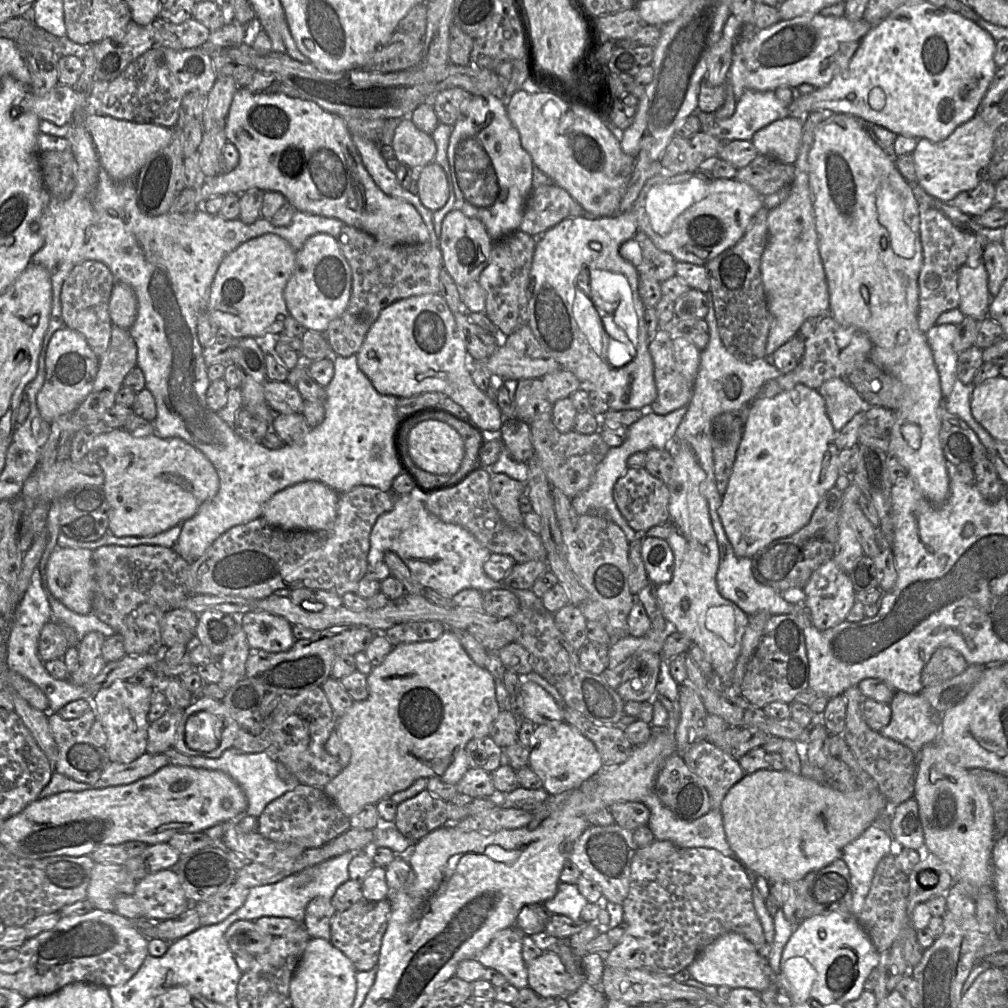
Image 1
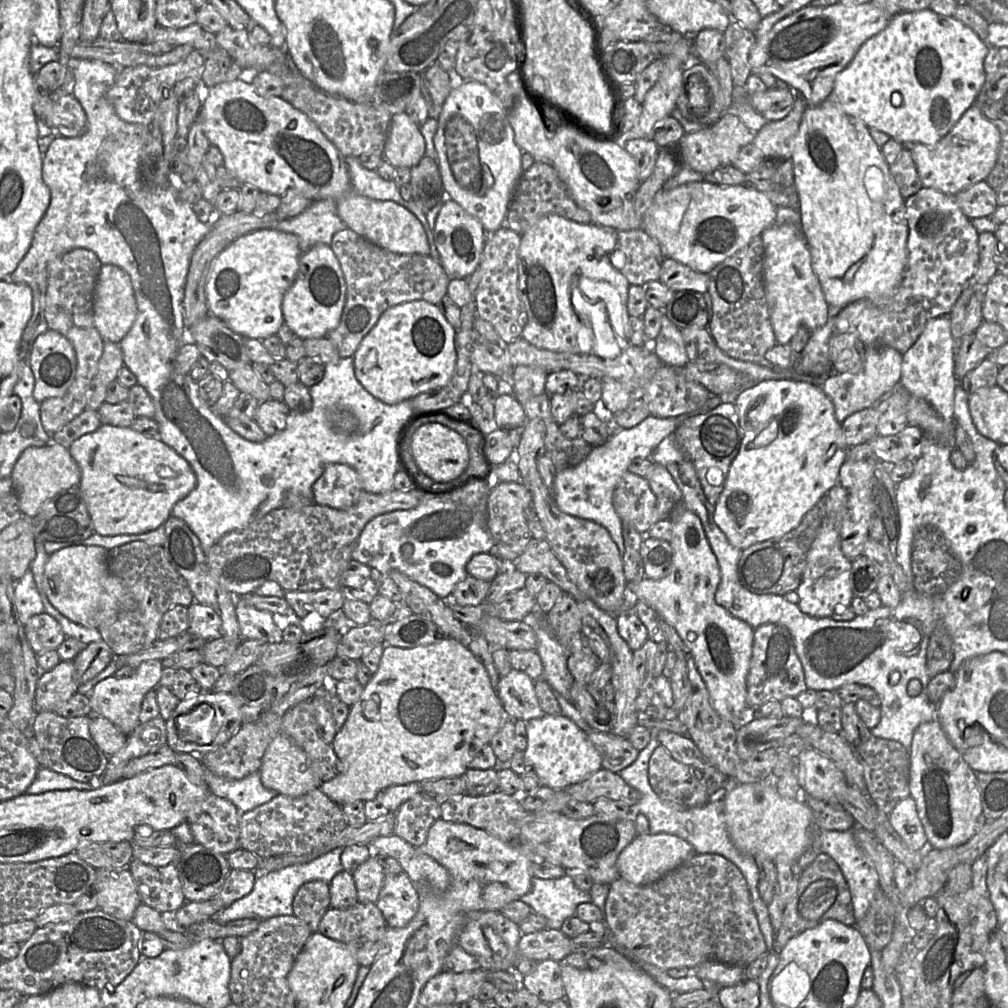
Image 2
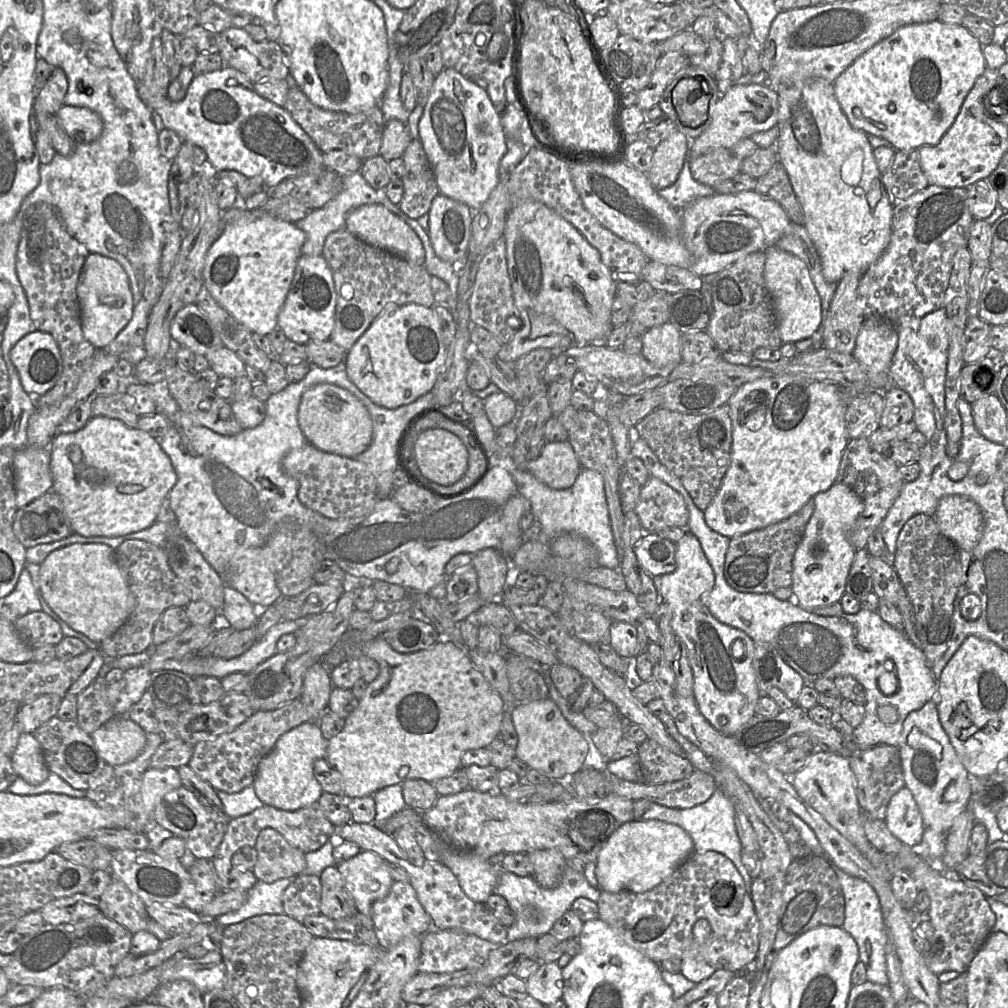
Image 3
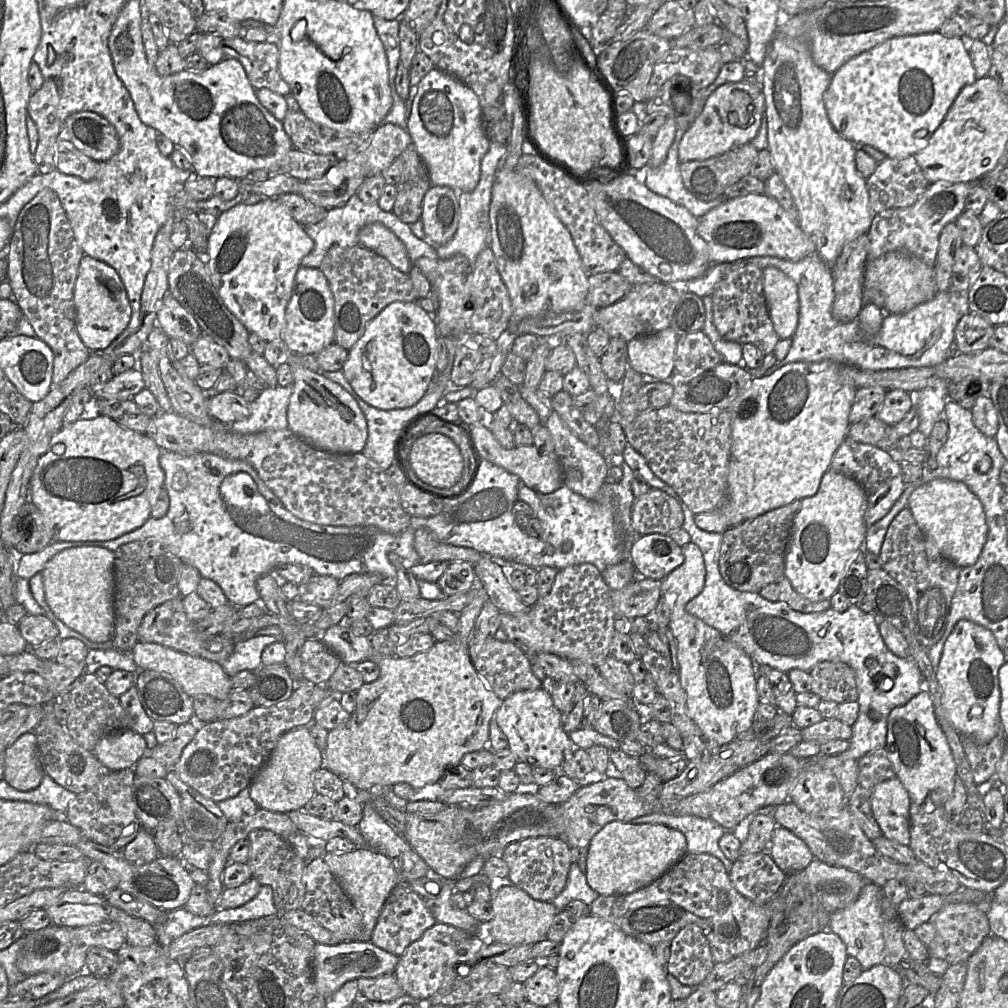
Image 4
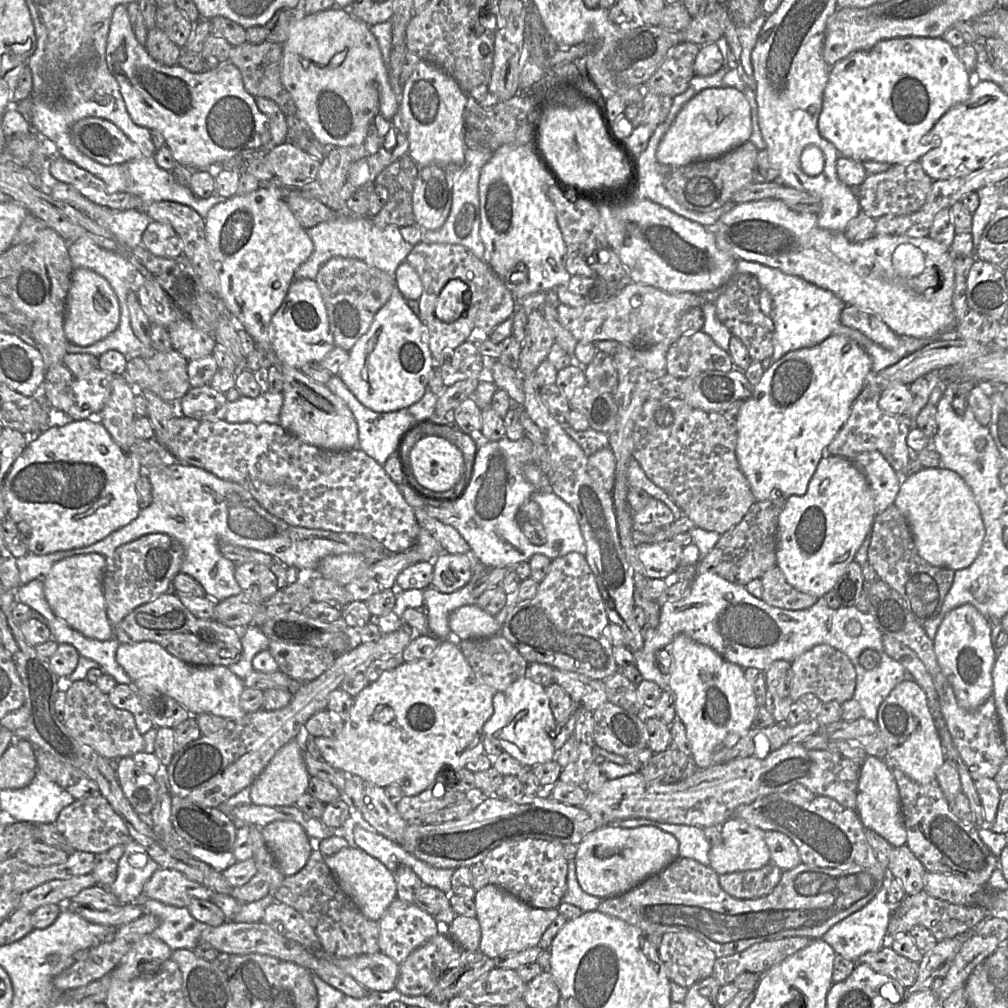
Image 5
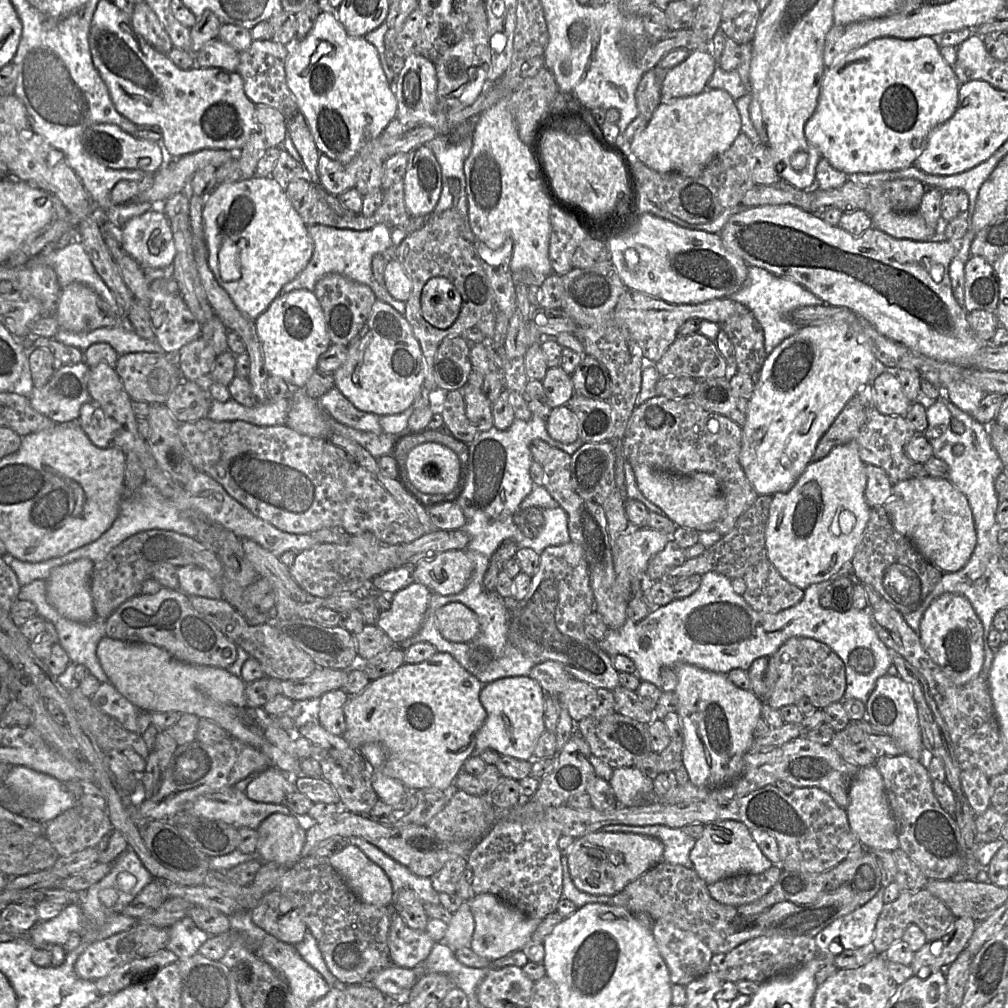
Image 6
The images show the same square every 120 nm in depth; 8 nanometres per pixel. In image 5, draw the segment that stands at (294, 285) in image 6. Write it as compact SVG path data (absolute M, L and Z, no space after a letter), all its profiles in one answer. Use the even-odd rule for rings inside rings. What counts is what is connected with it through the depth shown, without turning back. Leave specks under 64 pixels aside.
M345 210L337 216L313 228L306 229L314 244L312 255L296 270L294 280L315 279L320 268L333 257L353 258L364 261L394 278L397 267L405 261L413 249L406 242L396 225L377 226L373 216L360 216Z

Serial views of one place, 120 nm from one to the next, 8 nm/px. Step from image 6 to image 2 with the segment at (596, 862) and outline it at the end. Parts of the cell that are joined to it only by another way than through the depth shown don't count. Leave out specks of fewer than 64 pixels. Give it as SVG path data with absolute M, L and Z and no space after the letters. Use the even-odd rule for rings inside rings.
M648 833L635 836L619 854L616 866L619 877L634 885L645 886L658 881L694 854L696 852L692 845L678 836L667 833Z

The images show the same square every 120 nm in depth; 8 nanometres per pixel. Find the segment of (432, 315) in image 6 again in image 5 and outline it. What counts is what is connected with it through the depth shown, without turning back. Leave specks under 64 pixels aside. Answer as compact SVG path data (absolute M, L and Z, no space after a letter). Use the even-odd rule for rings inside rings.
M450 280L439 294L435 316L445 323L456 321L466 309L463 294L467 288L467 285L460 280Z

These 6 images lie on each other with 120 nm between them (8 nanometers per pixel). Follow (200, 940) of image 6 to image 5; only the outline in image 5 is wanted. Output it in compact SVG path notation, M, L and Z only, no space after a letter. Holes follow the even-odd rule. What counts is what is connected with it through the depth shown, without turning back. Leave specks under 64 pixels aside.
M144 897L136 902L143 907L144 914L152 914L159 919L159 925L152 935L165 942L172 950L194 950L200 942L202 932L209 927L196 920L187 907L175 907Z

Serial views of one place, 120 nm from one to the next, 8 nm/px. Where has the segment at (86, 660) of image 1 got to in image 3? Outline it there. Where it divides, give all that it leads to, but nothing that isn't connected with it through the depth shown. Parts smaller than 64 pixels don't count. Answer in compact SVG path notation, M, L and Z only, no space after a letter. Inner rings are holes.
M44 694L19 706L16 722L20 733L33 733L39 726L57 716L61 696Z

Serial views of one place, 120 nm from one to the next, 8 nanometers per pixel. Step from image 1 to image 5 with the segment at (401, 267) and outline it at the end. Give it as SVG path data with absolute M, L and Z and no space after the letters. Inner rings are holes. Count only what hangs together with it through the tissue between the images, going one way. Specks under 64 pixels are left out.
M333 257L319 270L316 283L329 318L335 346L351 350L367 332L377 311L389 300L395 286L394 278L362 260Z

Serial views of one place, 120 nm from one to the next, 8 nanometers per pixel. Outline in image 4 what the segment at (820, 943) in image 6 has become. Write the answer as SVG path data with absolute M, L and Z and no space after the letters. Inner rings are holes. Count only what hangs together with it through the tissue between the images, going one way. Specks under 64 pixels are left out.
M867 883L861 890L858 898L844 909L831 914L828 930L838 935L844 942L847 954L855 957L863 970L884 964L886 946L882 929L881 899L882 887L874 883Z

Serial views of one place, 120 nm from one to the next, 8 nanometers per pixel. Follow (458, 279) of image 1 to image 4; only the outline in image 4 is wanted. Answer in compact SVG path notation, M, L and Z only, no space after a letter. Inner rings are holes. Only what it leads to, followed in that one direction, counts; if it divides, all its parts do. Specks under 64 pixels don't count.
M432 185L423 199L420 220L425 241L433 247L447 244L454 236L460 219L456 192L448 186Z

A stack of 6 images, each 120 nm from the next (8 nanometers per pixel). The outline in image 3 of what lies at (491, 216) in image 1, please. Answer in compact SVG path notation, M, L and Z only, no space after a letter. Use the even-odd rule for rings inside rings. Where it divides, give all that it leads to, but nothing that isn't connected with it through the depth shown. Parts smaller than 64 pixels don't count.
M444 69L435 81L419 121L419 138L432 167L440 194L479 209L497 186L500 162L507 151L501 115L495 110L487 92L453 69Z

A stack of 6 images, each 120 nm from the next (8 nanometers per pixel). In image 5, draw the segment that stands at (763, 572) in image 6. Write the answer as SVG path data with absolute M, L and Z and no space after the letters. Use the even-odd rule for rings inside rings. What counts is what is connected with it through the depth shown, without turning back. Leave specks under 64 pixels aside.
M777 566L766 571L760 580L763 589L761 600L772 607L805 610L818 600L818 597L802 593L792 587Z

